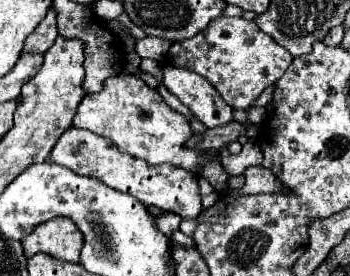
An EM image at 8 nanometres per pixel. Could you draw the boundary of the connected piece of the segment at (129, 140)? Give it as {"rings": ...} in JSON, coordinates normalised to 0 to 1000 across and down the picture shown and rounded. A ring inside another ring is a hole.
{"rings":[[[326,275],[297,304],[291,333],[246,341],[234,362],[234,399],[217,406],[206,449],[314,500],[343,551],[406,572],[434,601],[486,587],[543,623],[566,623],[566,638],[594,652],[623,696],[646,667],[646,616],[629,594],[629,551],[549,551],[549,536],[526,536],[526,507],[543,507],[554,486],[543,435],[491,399],[457,355],[451,326],[417,312],[411,290],[389,275]]]}

